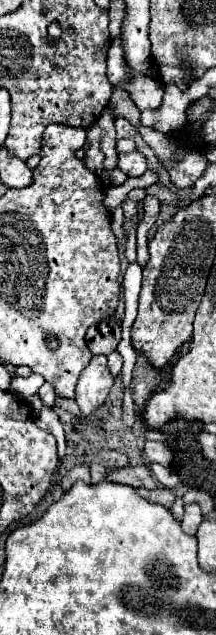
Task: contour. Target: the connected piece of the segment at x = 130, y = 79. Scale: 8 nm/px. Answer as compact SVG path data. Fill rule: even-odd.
M115 38L111 42L109 58L107 58L107 70L109 70L109 82L113 86L125 90L139 110L161 106L163 86L157 80L127 68L121 38Z

